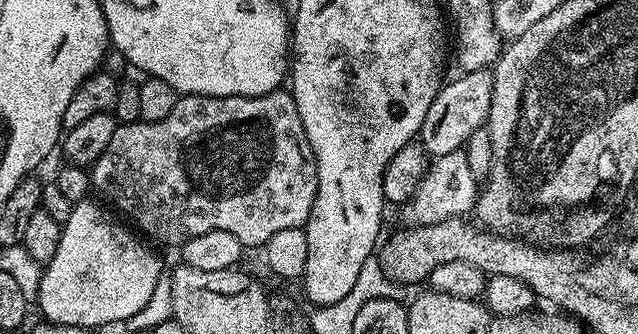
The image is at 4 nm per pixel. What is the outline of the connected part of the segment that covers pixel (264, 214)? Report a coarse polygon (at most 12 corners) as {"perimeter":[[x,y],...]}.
{"perimeter":[[287,90],[180,95],[90,165],[144,237],[303,228]]}

